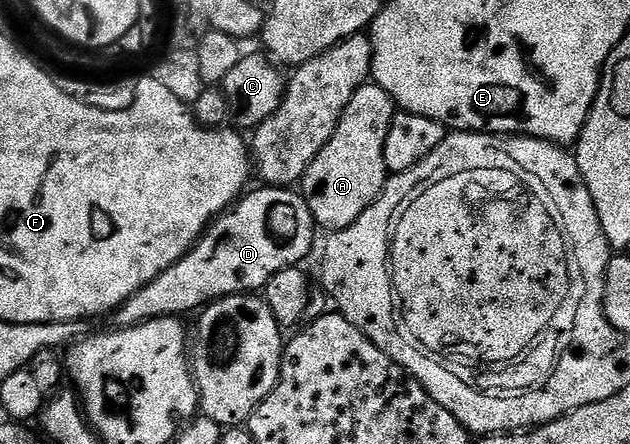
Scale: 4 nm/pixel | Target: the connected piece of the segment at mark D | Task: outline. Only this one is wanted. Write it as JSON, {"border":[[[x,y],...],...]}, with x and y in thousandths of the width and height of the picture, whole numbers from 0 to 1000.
{"border":[[[414,417],[410,423],[410,430],[397,428],[384,437],[356,484],[344,486],[332,505],[330,518],[314,538],[313,550],[283,592],[252,615],[246,633],[235,637],[194,691],[187,691],[183,703],[184,734],[217,736],[235,718],[294,714],[298,700],[317,703],[340,673],[413,658],[427,640],[430,624],[437,624],[437,615],[449,615],[449,606],[483,595],[483,583],[497,556],[497,520],[500,523],[497,482],[484,457],[483,437],[471,432],[470,439],[470,428],[456,421]]]}

